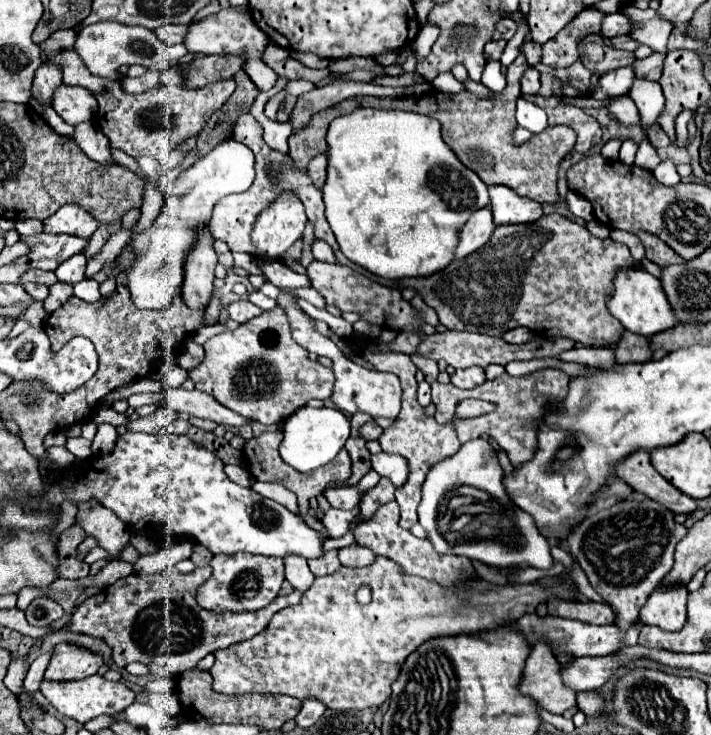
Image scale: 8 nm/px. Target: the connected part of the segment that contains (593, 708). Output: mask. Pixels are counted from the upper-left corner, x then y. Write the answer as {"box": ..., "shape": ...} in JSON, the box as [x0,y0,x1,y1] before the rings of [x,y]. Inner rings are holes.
{"box":[578,692,604,716],"shape":[[[584,692],[584,694],[578,694],[578,708],[586,714],[586,716],[592,716],[596,712],[602,712],[604,708],[604,702],[602,698],[596,694],[596,692]]]}

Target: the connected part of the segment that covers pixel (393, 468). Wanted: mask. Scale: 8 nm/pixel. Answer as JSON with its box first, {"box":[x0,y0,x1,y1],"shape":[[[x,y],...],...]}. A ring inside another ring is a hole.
{"box":[370,452,409,488],"shape":[[[380,452],[380,454],[372,456],[370,462],[372,462],[372,468],[374,468],[380,476],[390,478],[396,488],[406,484],[409,475],[408,463],[400,454],[386,454],[386,452]]]}

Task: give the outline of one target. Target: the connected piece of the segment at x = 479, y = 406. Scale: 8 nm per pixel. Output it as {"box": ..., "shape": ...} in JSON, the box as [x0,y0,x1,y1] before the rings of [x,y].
{"box":[458,400,496,418],"shape":[[[462,400],[462,404],[458,406],[458,418],[476,418],[482,414],[492,412],[496,406],[492,402],[482,402],[482,400]]]}

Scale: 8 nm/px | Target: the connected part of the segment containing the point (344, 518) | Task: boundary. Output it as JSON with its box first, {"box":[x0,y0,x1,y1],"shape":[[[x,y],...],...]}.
{"box":[321,505,359,538],"shape":[[[359,505],[355,506],[354,509],[350,511],[337,511],[335,508],[330,508],[325,512],[321,521],[328,530],[330,538],[338,538],[348,532],[350,523],[359,513]]]}

